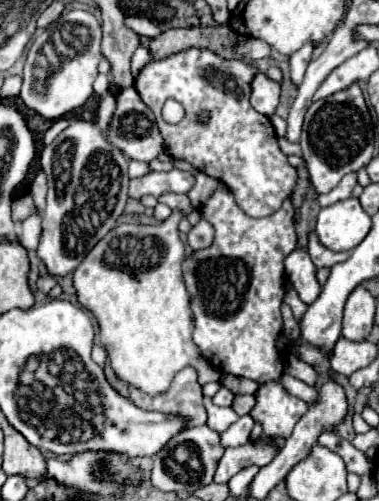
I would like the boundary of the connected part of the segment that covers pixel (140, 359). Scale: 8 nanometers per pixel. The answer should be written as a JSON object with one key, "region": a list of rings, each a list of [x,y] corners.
{"region":[[[174,210],[168,220],[156,226],[118,224],[86,254],[72,276],[78,302],[98,320],[100,342],[108,352],[108,360],[116,378],[124,380],[128,386],[136,386],[148,396],[168,392],[172,378],[186,366],[202,372],[202,386],[208,382],[220,382],[222,376],[220,370],[216,372],[216,368],[206,358],[202,358],[198,346],[192,342],[194,318],[190,310],[190,296],[182,278],[185,243],[178,232],[178,224],[184,216],[186,214],[182,210]]]}

